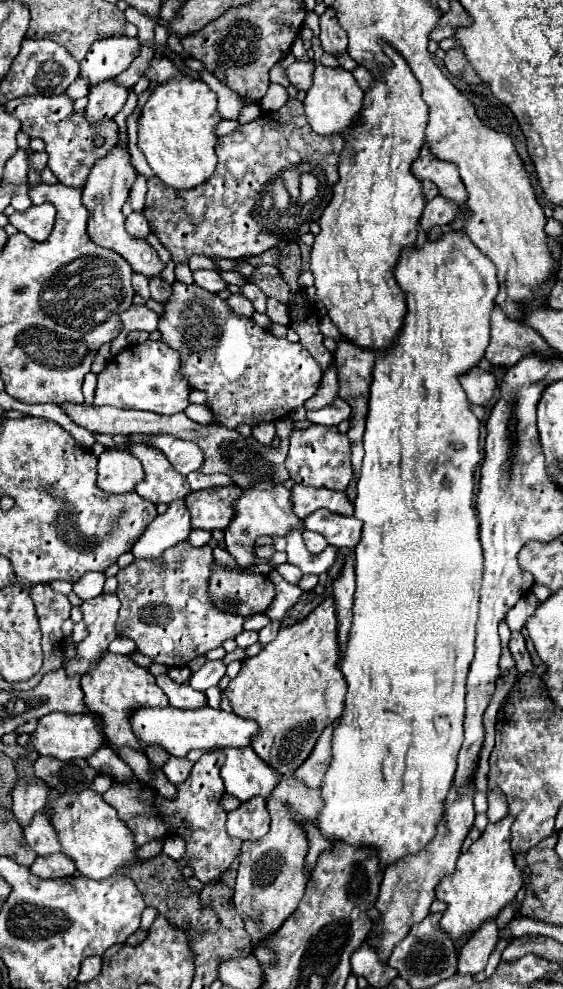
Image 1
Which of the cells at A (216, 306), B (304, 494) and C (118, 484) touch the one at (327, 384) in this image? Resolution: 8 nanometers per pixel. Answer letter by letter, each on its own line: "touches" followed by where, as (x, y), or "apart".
A: touches (316, 388)
B: apart
C: apart

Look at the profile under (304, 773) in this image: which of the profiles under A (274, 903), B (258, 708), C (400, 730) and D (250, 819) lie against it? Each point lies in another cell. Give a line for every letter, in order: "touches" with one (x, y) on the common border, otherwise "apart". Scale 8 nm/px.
A: touches (302, 782)
B: touches (313, 747)
C: touches (329, 757)
D: apart

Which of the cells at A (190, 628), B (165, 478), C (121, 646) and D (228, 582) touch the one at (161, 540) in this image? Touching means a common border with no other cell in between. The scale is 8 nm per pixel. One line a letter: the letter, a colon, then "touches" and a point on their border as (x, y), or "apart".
A: touches (161, 555)
B: touches (175, 501)
C: apart
D: apart

